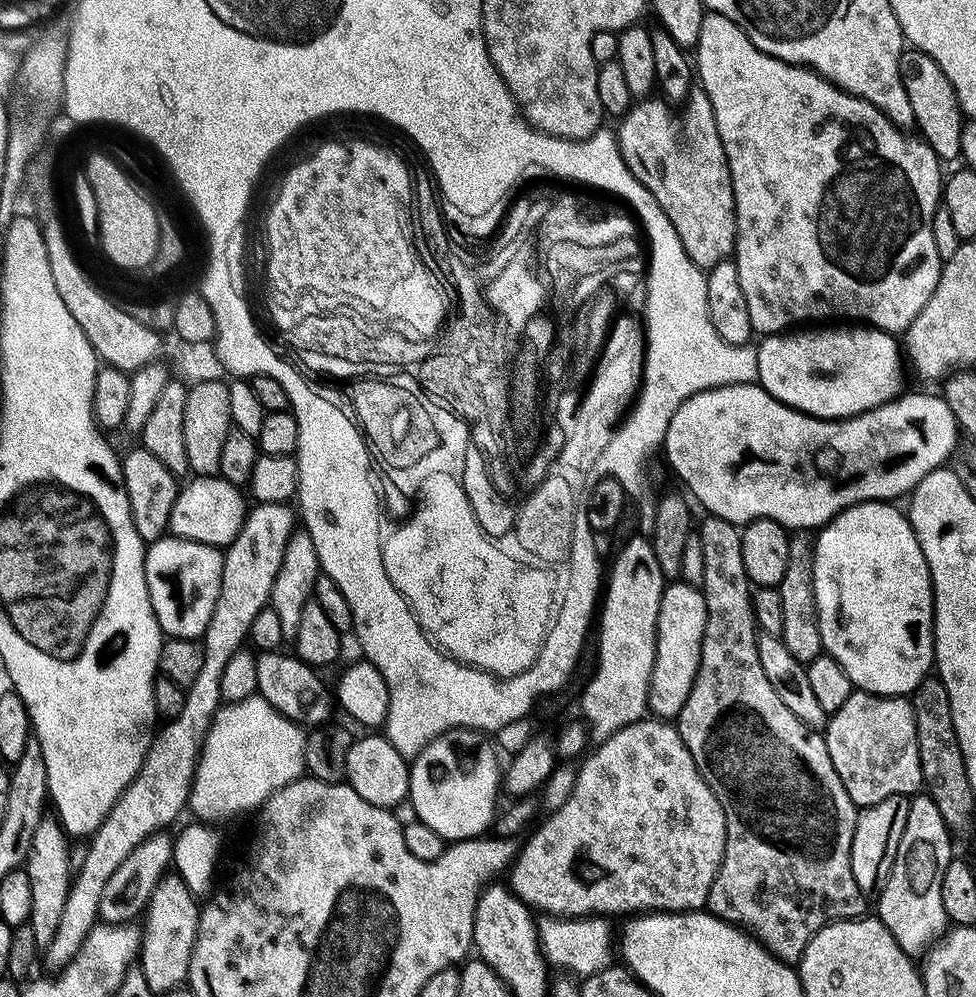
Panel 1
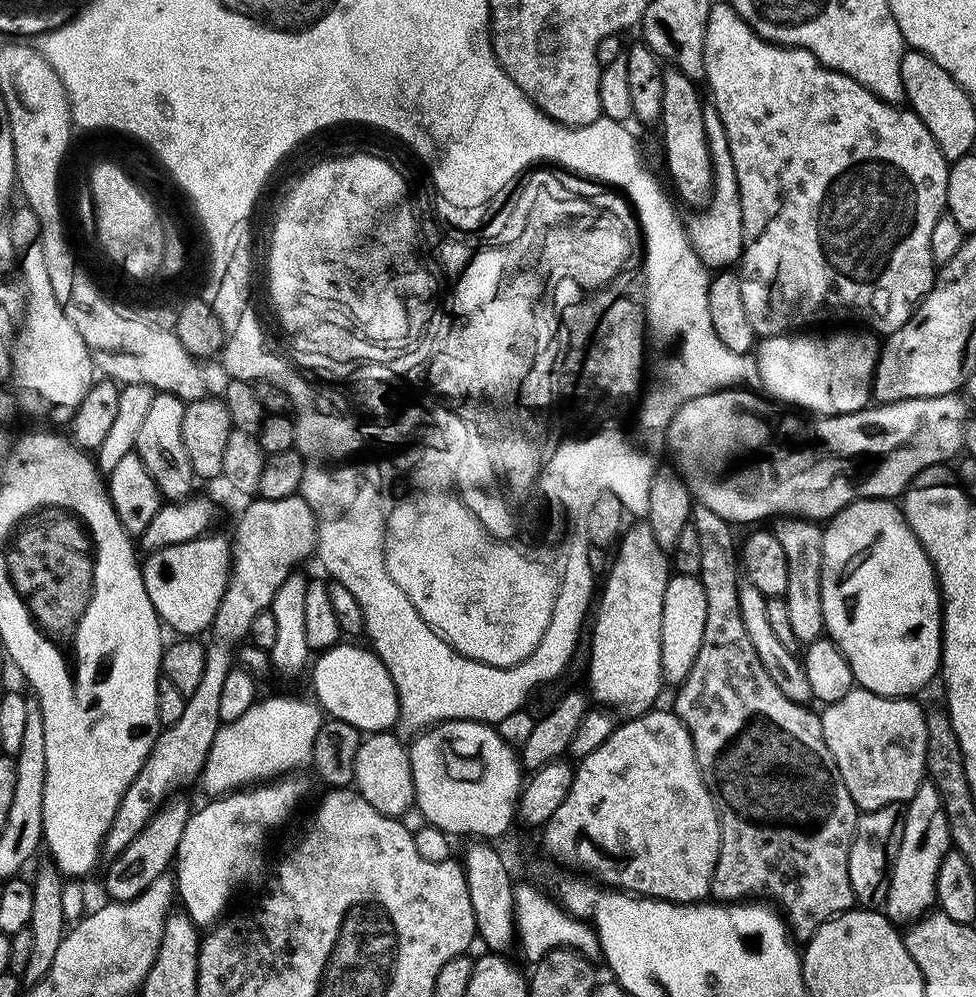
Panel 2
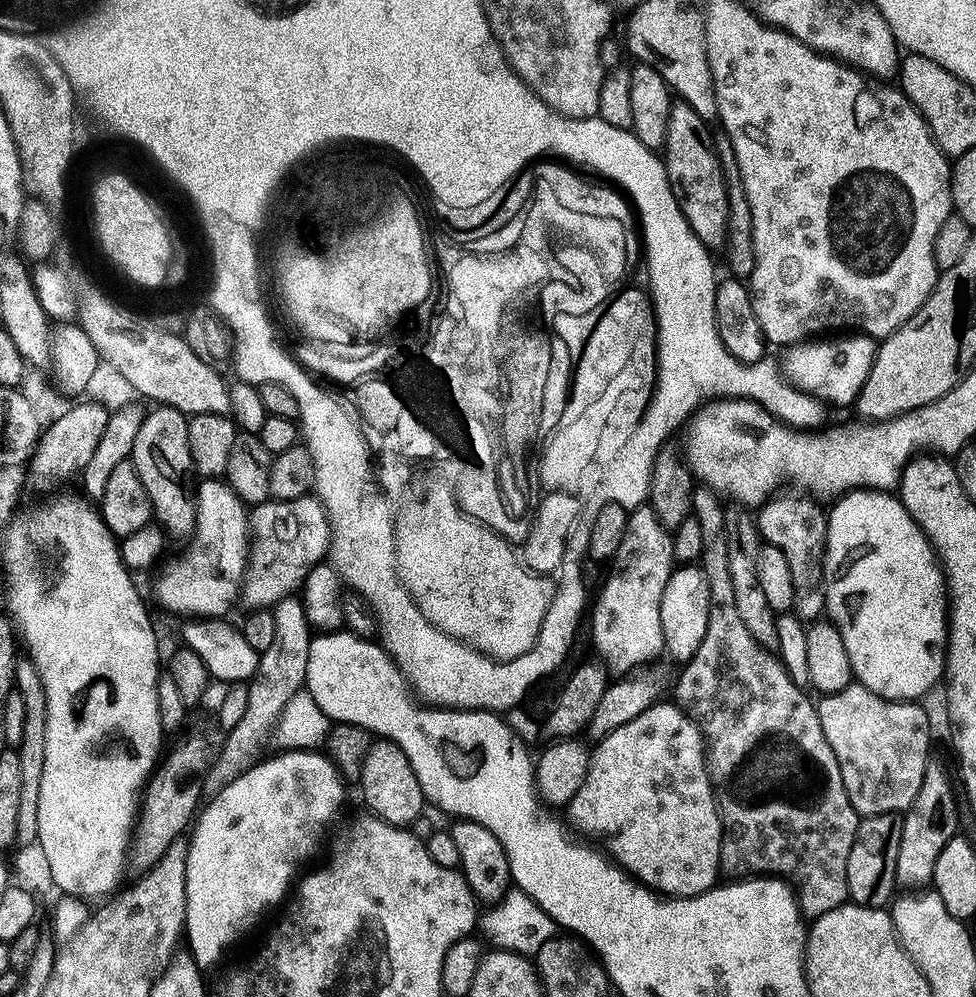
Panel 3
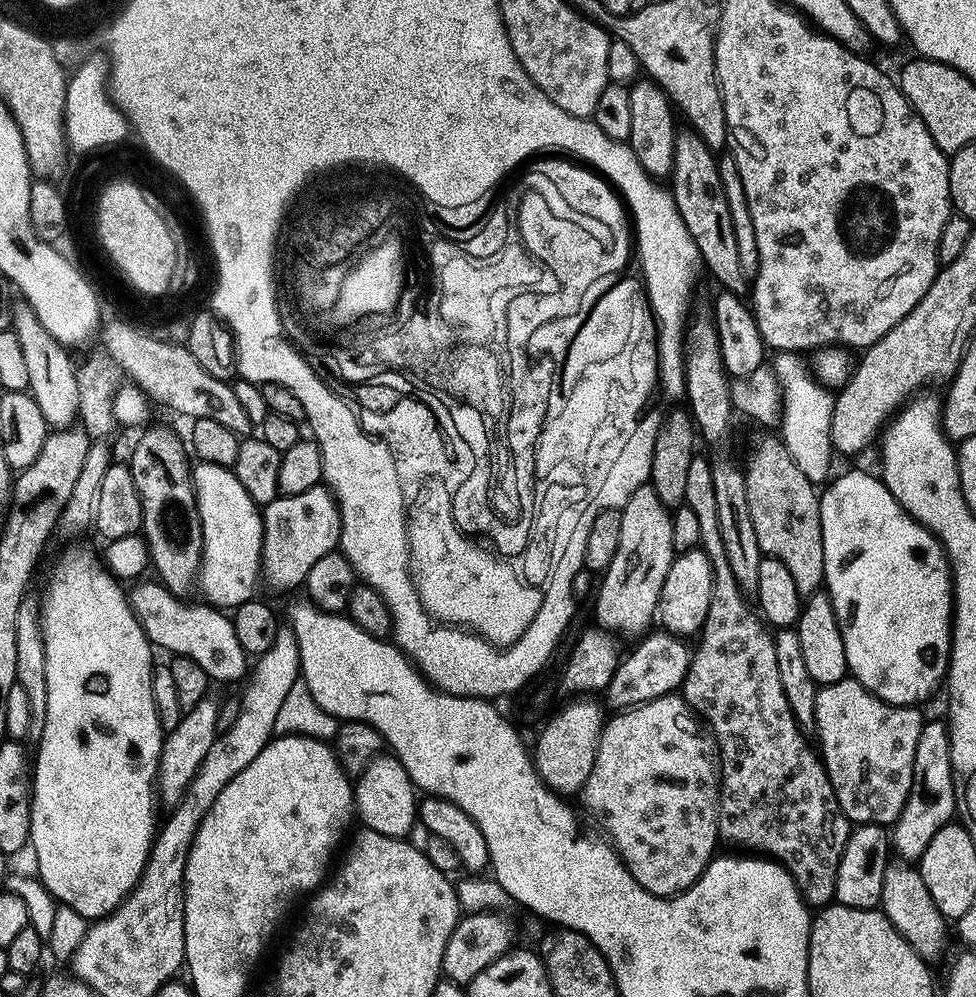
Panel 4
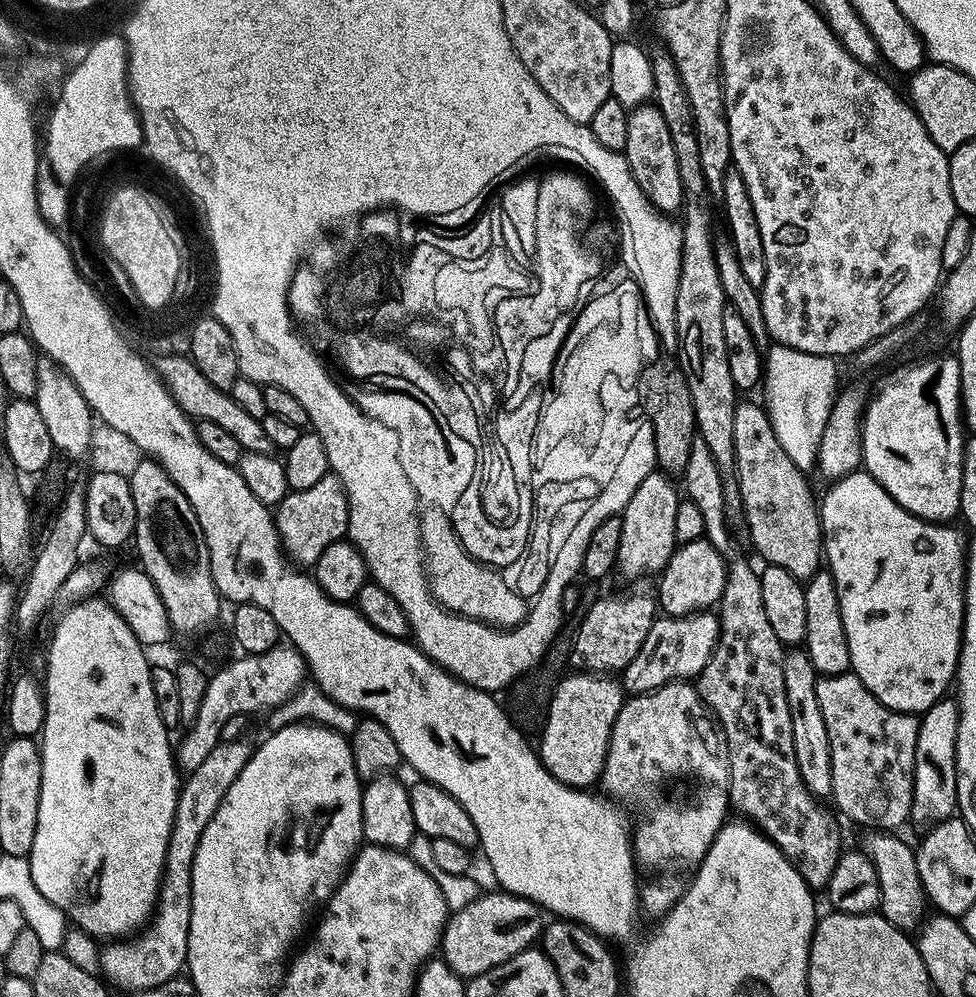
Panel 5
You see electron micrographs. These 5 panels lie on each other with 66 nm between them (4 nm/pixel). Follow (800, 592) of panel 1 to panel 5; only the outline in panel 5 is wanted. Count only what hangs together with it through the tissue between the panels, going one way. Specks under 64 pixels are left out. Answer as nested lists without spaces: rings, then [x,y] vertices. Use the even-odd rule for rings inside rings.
[[[737,403],[734,410],[734,458],[738,490],[742,494],[742,506],[748,523],[747,539],[756,543],[765,565],[782,566],[782,570],[790,570],[796,580],[807,582],[822,568],[824,529],[820,527],[820,509],[817,499],[812,498],[812,490],[808,486],[809,477],[798,466],[794,466],[790,458],[786,458],[786,450],[782,450],[782,442],[778,442],[774,426],[761,405],[759,408],[756,404]]]

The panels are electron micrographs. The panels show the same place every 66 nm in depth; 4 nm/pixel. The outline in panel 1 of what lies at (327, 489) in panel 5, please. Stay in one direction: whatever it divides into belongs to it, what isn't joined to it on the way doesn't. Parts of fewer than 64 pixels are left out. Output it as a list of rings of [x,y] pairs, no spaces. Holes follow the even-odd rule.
[[[256,504],[247,513],[241,532],[234,538],[231,545],[223,549],[224,565],[222,566],[222,586],[218,590],[218,602],[214,602],[214,614],[210,614],[210,622],[206,626],[202,637],[204,653],[202,654],[202,671],[197,680],[186,689],[184,697],[186,703],[178,718],[167,721],[153,735],[152,744],[148,748],[146,758],[142,766],[137,770],[136,776],[128,783],[126,790],[116,799],[114,806],[106,814],[106,818],[92,833],[87,841],[88,849],[84,852],[84,861],[75,869],[71,879],[69,897],[66,898],[66,907],[62,910],[62,922],[58,922],[58,930],[54,930],[54,938],[46,945],[42,952],[42,964],[49,968],[49,973],[59,973],[78,954],[86,934],[90,932],[98,922],[100,903],[102,902],[102,889],[118,866],[131,852],[142,846],[146,838],[150,838],[156,832],[167,829],[167,824],[172,824],[180,816],[180,811],[189,807],[188,796],[192,792],[192,779],[196,773],[196,764],[200,760],[200,748],[204,744],[206,734],[212,725],[212,719],[216,717],[222,703],[221,679],[226,662],[233,658],[234,654],[245,647],[248,640],[250,625],[258,610],[269,607],[272,599],[272,587],[274,578],[278,578],[278,566],[282,566],[282,556],[286,554],[288,539],[297,531],[296,516],[291,512],[288,504]]]

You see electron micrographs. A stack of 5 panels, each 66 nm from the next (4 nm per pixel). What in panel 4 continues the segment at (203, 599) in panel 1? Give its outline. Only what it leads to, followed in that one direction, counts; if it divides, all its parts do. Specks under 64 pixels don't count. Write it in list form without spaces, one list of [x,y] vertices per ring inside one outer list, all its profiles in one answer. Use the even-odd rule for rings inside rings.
[[[197,463],[191,469],[191,474],[204,539],[198,592],[200,588],[204,595],[201,597],[217,609],[235,610],[239,604],[257,595],[256,583],[259,585],[262,580],[260,555],[264,517],[231,468]]]

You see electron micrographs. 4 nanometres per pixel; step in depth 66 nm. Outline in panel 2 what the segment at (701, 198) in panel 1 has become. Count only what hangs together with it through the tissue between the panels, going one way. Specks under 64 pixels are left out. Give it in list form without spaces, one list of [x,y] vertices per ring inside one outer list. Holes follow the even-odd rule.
[[[711,106],[704,109],[705,134],[708,139],[709,154],[712,156],[715,189],[711,203],[703,210],[686,220],[688,238],[692,248],[698,254],[700,263],[708,270],[732,270],[739,265],[744,253],[744,235],[742,234],[742,202],[738,194],[738,178],[734,170],[734,158],[730,158],[730,142],[726,130],[720,121],[718,110]]]

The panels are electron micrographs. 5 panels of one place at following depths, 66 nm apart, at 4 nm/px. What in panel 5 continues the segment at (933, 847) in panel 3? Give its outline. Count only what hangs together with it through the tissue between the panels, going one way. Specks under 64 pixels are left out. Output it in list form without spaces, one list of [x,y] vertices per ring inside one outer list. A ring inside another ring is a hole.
[[[941,698],[919,717],[918,746],[914,746],[911,823],[931,826],[949,819],[956,806],[956,743],[960,706],[955,699]]]

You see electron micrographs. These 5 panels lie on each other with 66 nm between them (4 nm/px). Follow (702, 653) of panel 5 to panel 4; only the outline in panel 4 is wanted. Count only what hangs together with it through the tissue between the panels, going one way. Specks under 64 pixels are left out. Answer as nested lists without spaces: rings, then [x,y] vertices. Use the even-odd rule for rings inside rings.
[[[652,630],[637,644],[640,645],[629,656],[627,653],[621,659],[620,665],[614,670],[614,678],[610,678],[606,697],[608,696],[609,704],[607,707],[612,707],[613,713],[626,712],[629,708],[637,708],[654,698],[673,695],[683,685],[690,670],[693,649],[687,639],[673,636],[671,632]]]

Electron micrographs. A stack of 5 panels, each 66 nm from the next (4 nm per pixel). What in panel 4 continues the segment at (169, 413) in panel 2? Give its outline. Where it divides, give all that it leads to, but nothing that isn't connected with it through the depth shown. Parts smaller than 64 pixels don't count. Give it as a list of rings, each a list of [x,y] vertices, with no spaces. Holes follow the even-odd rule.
[[[145,427],[140,437],[135,438],[131,445],[132,457],[130,467],[134,486],[140,495],[142,506],[142,535],[148,547],[151,567],[156,567],[159,583],[163,584],[173,596],[187,597],[187,592],[193,591],[200,575],[200,558],[204,554],[204,539],[200,515],[196,505],[196,492],[192,489],[192,474],[190,471],[189,453],[186,444],[179,440],[168,428]]]

